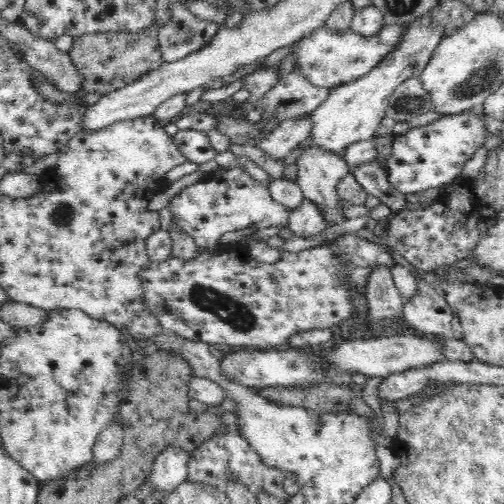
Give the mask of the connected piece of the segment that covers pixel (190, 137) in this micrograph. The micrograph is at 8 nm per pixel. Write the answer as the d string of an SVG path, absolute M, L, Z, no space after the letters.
M179 130L174 136L174 142L185 156L185 160L200 165L214 158L216 150L212 147L206 133L196 130Z

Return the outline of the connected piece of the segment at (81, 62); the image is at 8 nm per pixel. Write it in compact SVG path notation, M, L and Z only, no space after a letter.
M154 25L148 31L137 34L109 33L74 37L67 57L79 76L78 94L109 94L160 68L165 62L158 50L157 28Z

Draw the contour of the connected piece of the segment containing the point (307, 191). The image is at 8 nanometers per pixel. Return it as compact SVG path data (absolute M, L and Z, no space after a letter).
M308 147L298 158L298 166L296 183L301 188L305 200L311 202L319 210L325 226L332 228L332 226L346 222L346 212L342 211L344 210L344 198L338 193L338 184L349 173L349 168L342 155L317 152L317 150Z

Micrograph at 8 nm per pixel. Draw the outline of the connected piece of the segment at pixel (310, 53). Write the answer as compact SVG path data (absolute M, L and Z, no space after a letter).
M394 22L384 24L378 34L364 37L354 33L351 29L343 34L332 33L326 26L318 28L312 35L296 42L293 48L298 57L295 68L302 69L315 84L335 88L347 82L357 81L390 56L392 52L402 48L407 33L411 30L411 22Z

